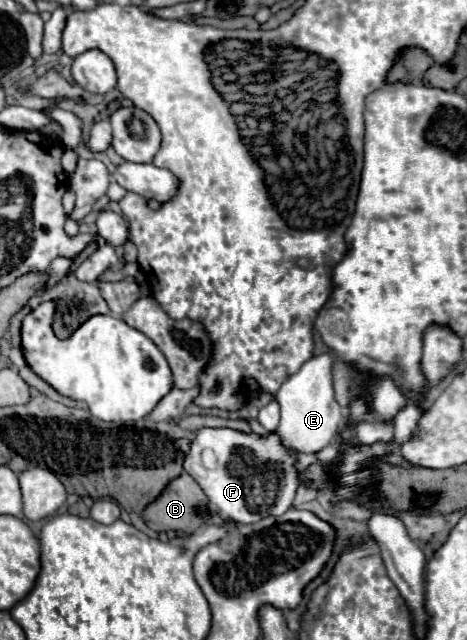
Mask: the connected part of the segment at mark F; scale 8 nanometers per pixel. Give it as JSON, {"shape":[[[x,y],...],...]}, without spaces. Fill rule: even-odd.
{"shape":[[[202,427],[196,431],[194,439],[190,441],[190,449],[184,453],[184,471],[190,473],[194,477],[194,481],[202,487],[202,491],[206,493],[208,501],[226,517],[230,517],[236,523],[256,523],[268,515],[282,515],[284,511],[288,511],[292,507],[296,489],[300,487],[300,479],[298,479],[298,469],[296,469],[296,457],[298,453],[286,445],[282,445],[280,435],[276,431],[268,433],[266,437],[256,435],[256,433],[242,433],[236,429],[228,429],[228,427]],[[236,449],[250,449],[252,451],[252,461],[254,463],[262,463],[262,465],[270,465],[276,475],[272,475],[272,479],[250,479],[250,457],[244,459],[244,465],[240,465],[242,469],[238,469],[236,465],[232,467],[234,461],[234,451]]]}

